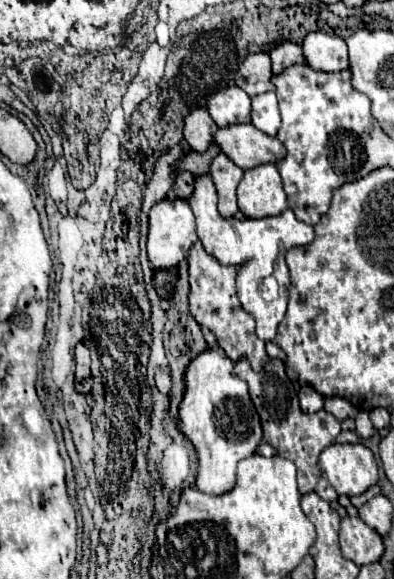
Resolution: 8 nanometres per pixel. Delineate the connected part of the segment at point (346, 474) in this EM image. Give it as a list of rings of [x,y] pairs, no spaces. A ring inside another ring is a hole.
[[[331,444],[319,456],[319,466],[337,494],[357,496],[377,482],[377,462],[363,444]]]

